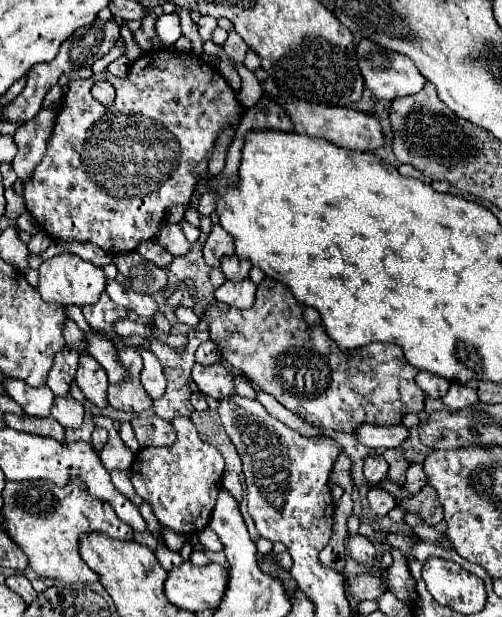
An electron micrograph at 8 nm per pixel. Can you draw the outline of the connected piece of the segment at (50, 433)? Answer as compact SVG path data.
M8 413L4 419L6 419L6 425L16 431L42 435L42 437L54 437L56 441L64 441L64 427L52 417L28 417L28 415L18 417Z

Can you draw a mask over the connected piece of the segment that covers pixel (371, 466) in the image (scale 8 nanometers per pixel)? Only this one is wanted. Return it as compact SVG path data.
M370 455L364 461L364 477L368 483L380 483L388 475L388 463L382 455Z

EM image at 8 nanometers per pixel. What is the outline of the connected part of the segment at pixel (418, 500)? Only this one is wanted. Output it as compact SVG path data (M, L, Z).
M426 485L426 489L422 489L418 495L398 501L398 505L402 505L406 511L418 513L428 525L435 526L443 520L443 508L436 501L436 491L430 485Z

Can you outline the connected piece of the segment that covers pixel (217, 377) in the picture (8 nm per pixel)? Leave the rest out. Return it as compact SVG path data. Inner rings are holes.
M194 363L192 367L192 379L200 387L200 391L218 401L222 401L224 397L236 395L234 377L236 377L236 371L224 367L222 363L208 365L208 367Z

